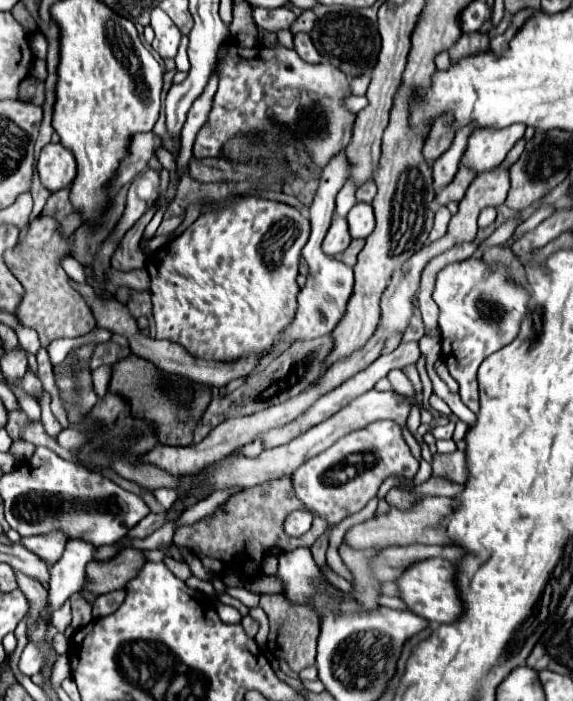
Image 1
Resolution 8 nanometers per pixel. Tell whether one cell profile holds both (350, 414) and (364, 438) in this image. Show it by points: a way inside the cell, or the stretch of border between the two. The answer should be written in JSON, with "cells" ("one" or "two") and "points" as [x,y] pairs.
{"cells":"two","points":[[293,474],[303,463],[306,463],[311,457],[326,451],[341,437],[348,435],[350,432],[358,431],[373,421],[393,420],[403,429]]}

